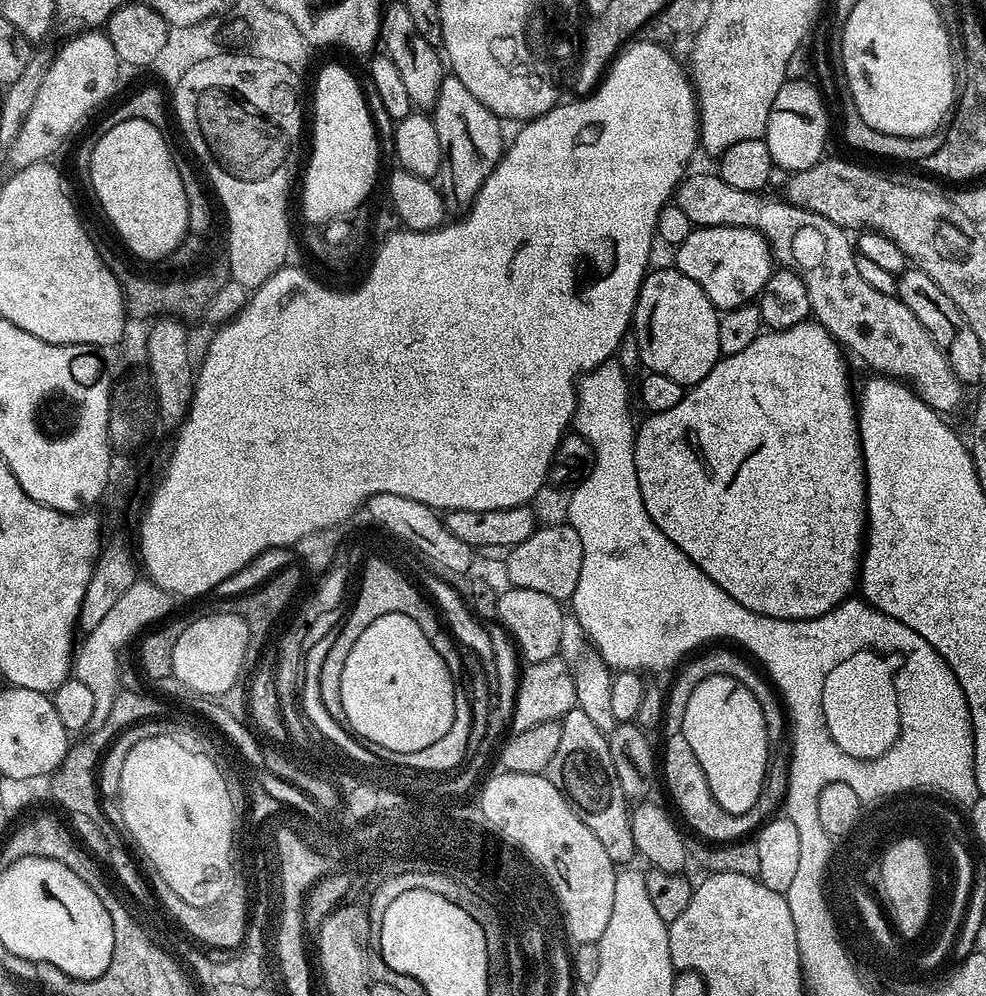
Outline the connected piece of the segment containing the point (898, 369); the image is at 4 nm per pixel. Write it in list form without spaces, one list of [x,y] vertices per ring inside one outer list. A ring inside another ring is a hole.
[[[710,172],[708,174],[696,174],[691,173],[685,175],[684,179],[680,181],[680,185],[677,186],[674,193],[674,202],[677,204],[681,210],[686,213],[686,218],[690,218],[690,222],[697,228],[717,228],[725,224],[726,226],[738,226],[739,228],[753,228],[758,230],[761,234],[768,239],[768,243],[772,245],[772,254],[777,261],[784,262],[784,260],[789,256],[792,261],[790,261],[791,267],[795,272],[802,278],[802,282],[806,286],[806,294],[810,294],[810,306],[812,307],[811,315],[814,317],[815,323],[821,324],[825,330],[833,336],[837,344],[843,346],[849,353],[853,352],[860,360],[865,360],[866,363],[872,367],[877,373],[890,376],[893,378],[903,378],[905,381],[910,382],[911,387],[915,388],[916,392],[923,398],[936,412],[941,414],[949,414],[960,403],[964,400],[964,392],[966,392],[965,385],[961,384],[957,380],[956,375],[953,374],[952,368],[948,365],[948,357],[943,348],[940,348],[937,344],[932,341],[932,336],[926,330],[926,326],[922,326],[922,322],[918,322],[918,318],[914,318],[914,314],[910,310],[910,306],[906,306],[900,300],[899,296],[887,296],[882,294],[879,290],[874,290],[870,287],[865,280],[858,278],[858,266],[854,266],[854,244],[850,239],[848,241],[849,233],[838,227],[834,222],[830,222],[826,218],[822,218],[822,214],[814,214],[810,210],[805,208],[799,208],[793,204],[788,203],[787,199],[779,198],[780,200],[775,200],[774,197],[768,196],[764,192],[747,192],[746,190],[734,190],[734,186],[726,186],[726,182],[722,182],[722,178],[715,172]],[[795,224],[804,224],[796,233],[792,236],[792,241],[788,244],[788,228],[792,228]]]

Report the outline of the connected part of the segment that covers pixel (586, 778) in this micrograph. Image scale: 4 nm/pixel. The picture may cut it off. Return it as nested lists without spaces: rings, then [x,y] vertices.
[[[580,707],[572,708],[559,721],[560,737],[558,750],[554,758],[550,758],[547,777],[554,787],[568,799],[568,805],[586,822],[602,842],[606,854],[610,854],[612,863],[617,866],[628,866],[638,853],[634,846],[632,833],[632,817],[630,801],[624,797],[622,786],[618,782],[618,774],[614,770],[614,758],[610,754],[608,736],[590,722],[589,715],[584,714]]]

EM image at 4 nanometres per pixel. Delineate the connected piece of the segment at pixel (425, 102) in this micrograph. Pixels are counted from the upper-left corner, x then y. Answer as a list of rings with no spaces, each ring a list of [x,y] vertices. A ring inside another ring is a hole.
[[[403,2],[383,5],[379,43],[382,48],[384,44],[383,51],[394,62],[398,74],[402,74],[402,82],[406,86],[406,94],[410,94],[413,109],[431,110],[436,104],[438,90],[446,75],[446,68],[442,63],[442,56],[437,45],[426,42],[426,38],[418,34],[418,26],[414,26],[414,22],[410,19],[410,12],[406,10]]]

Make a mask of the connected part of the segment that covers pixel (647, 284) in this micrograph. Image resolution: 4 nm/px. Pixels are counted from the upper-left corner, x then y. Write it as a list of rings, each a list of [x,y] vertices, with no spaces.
[[[675,266],[668,268],[653,267],[648,275],[644,277],[636,311],[632,314],[634,333],[640,351],[640,363],[648,372],[666,374],[666,378],[674,378],[674,382],[685,386],[691,386],[702,382],[706,374],[715,366],[721,358],[721,350],[718,346],[718,326],[720,325],[721,313],[706,298],[702,286],[686,278]]]

